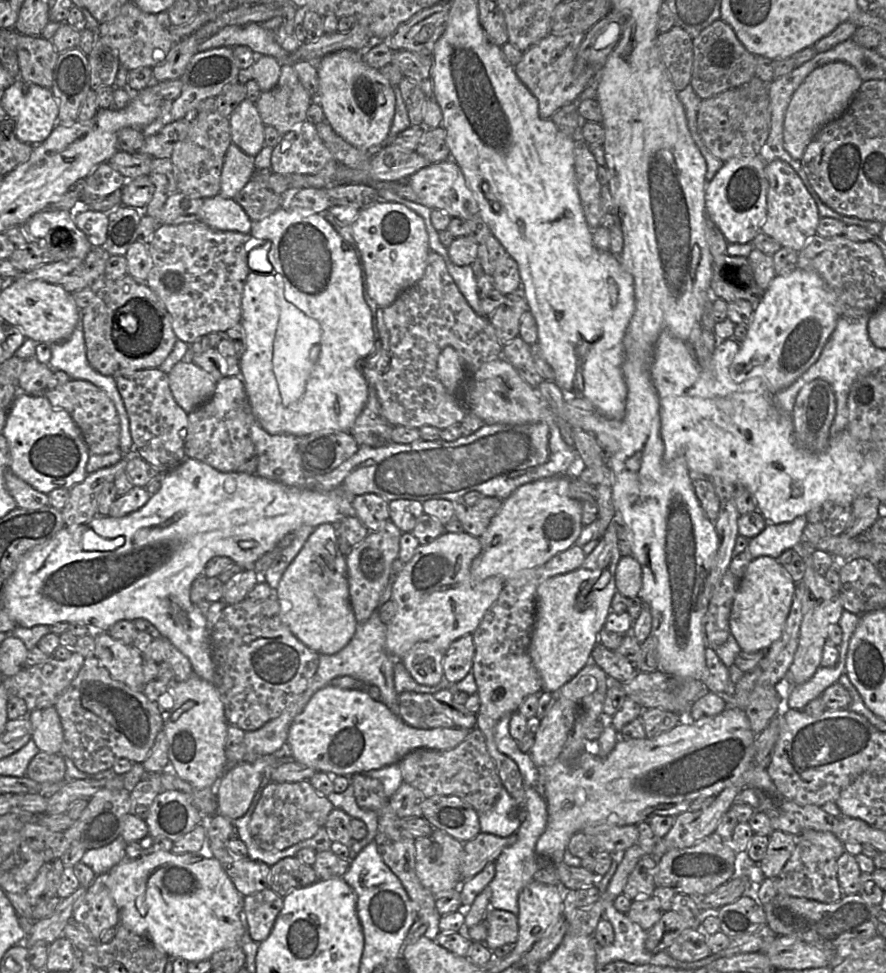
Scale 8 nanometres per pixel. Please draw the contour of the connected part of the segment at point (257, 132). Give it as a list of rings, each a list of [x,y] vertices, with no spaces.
[[[243,100],[229,117],[231,139],[247,155],[255,157],[265,146],[264,128],[256,103]]]

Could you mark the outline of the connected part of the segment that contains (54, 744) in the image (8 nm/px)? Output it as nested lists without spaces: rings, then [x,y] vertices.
[[[55,707],[34,710],[29,713],[32,725],[32,740],[40,751],[59,753],[64,734],[60,717]]]

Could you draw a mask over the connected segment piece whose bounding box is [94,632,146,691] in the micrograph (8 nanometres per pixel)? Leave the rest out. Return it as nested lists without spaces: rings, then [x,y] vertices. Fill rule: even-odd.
[[[108,632],[94,637],[95,656],[108,669],[112,677],[133,690],[141,691],[145,686],[144,659],[133,645],[112,638]]]

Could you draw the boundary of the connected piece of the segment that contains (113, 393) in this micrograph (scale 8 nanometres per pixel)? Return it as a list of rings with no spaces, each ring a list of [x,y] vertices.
[[[81,316],[71,336],[66,341],[48,344],[51,344],[52,353],[48,365],[53,370],[63,371],[71,379],[88,381],[103,390],[110,398],[119,416],[119,450],[123,455],[130,453],[134,448],[124,402],[117,389],[115,379],[112,376],[98,373],[88,362]]]

